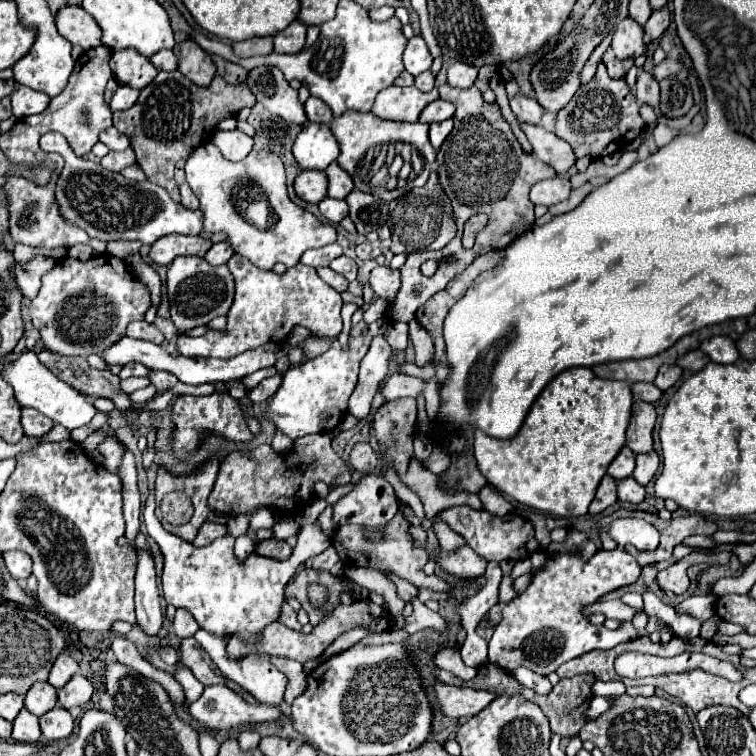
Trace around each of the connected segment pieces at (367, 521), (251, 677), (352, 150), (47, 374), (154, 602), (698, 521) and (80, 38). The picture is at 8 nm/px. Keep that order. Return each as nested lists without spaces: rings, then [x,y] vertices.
[[[367,473],[363,475],[355,485],[353,489],[343,495],[335,505],[333,505],[333,523],[337,527],[341,525],[361,525],[363,531],[365,531],[365,537],[371,541],[371,543],[379,543],[383,541],[383,529],[387,527],[387,523],[395,517],[397,513],[397,497],[395,497],[395,491],[393,487],[385,481],[385,477],[381,473]]]
[[[199,629],[199,631],[195,633],[195,639],[197,639],[197,643],[211,655],[211,659],[213,659],[213,663],[219,667],[219,671],[221,671],[227,679],[235,681],[239,687],[243,687],[245,691],[249,691],[249,693],[257,699],[257,703],[261,703],[261,705],[271,705],[271,707],[279,707],[279,705],[283,703],[283,695],[285,695],[285,687],[287,687],[287,677],[285,677],[281,671],[277,671],[277,669],[269,663],[269,655],[253,653],[253,655],[247,655],[245,659],[241,659],[241,661],[231,661],[231,659],[227,657],[227,653],[225,653],[227,639],[215,637],[213,633],[207,633],[207,631],[203,631],[203,629]]]
[[[349,111],[349,113],[343,113],[339,119],[333,119],[331,121],[331,131],[341,147],[341,153],[337,157],[337,163],[353,177],[353,183],[355,183],[355,189],[359,191],[369,191],[373,193],[373,185],[371,183],[365,183],[363,175],[359,175],[359,163],[363,161],[363,157],[377,145],[385,145],[385,143],[395,143],[395,141],[401,141],[401,143],[409,143],[409,145],[417,145],[417,147],[425,147],[429,145],[429,125],[427,123],[397,123],[397,121],[385,121],[385,119],[379,119],[375,117],[373,113],[359,113],[359,111]]]
[[[23,351],[17,359],[13,361],[5,361],[1,365],[1,375],[3,379],[15,389],[15,397],[21,403],[21,407],[33,407],[39,413],[47,415],[49,419],[53,419],[55,423],[61,423],[63,427],[67,427],[69,431],[73,431],[79,425],[87,425],[91,423],[93,415],[97,413],[97,409],[93,407],[91,397],[71,389],[67,383],[63,383],[59,377],[55,377],[39,359],[33,351]]]
[[[137,549],[137,573],[135,573],[135,611],[137,623],[147,635],[157,635],[163,623],[163,611],[159,603],[155,565],[147,549]]]
[[[619,509],[613,515],[631,515],[633,517],[633,513],[639,519],[651,521],[651,525],[661,535],[661,543],[659,543],[659,547],[655,551],[639,551],[639,549],[635,549],[635,559],[637,559],[637,563],[641,567],[651,565],[651,563],[659,563],[663,559],[669,559],[671,553],[673,553],[673,547],[679,545],[689,535],[695,535],[695,533],[699,533],[699,535],[711,535],[715,531],[715,523],[707,521],[707,519],[699,517],[699,515],[689,515],[689,517],[679,517],[679,519],[669,519],[669,521],[657,517],[655,513],[647,513],[647,511]]]
[[[77,5],[61,7],[55,17],[55,25],[61,37],[65,37],[71,45],[79,45],[85,51],[101,45],[99,25],[95,25],[95,19],[89,13],[83,13]]]

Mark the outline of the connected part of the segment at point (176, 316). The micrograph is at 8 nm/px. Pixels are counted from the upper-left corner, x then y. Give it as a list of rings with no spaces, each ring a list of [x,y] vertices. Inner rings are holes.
[[[175,257],[167,271],[167,295],[177,333],[185,335],[199,325],[207,325],[219,315],[227,315],[233,303],[233,275],[227,265],[211,267],[203,257]]]

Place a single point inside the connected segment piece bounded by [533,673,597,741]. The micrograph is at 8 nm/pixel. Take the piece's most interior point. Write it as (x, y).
(561, 705)

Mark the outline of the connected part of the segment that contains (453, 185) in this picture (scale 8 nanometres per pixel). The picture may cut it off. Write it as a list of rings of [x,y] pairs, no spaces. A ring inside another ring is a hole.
[[[449,85],[439,87],[441,99],[451,101],[457,111],[453,115],[455,127],[451,131],[451,137],[441,145],[437,153],[437,173],[439,173],[439,183],[447,197],[451,199],[453,205],[453,219],[457,225],[457,235],[439,251],[419,251],[407,255],[405,265],[399,269],[401,271],[401,287],[399,293],[395,295],[395,303],[389,305],[389,319],[391,321],[405,321],[409,323],[415,319],[415,311],[419,305],[423,305],[433,293],[441,291],[447,287],[447,283],[463,273],[467,265],[473,263],[473,259],[483,253],[483,251],[495,251],[495,249],[505,249],[515,237],[521,233],[529,231],[535,223],[533,215],[533,203],[529,199],[529,189],[549,177],[557,177],[555,169],[551,165],[539,161],[535,153],[525,153],[511,133],[511,127],[501,115],[499,105],[489,105],[483,101],[481,91],[477,87],[469,89],[453,89]],[[473,213],[485,213],[489,217],[487,227],[477,235],[473,249],[463,249],[461,237],[463,237],[463,225],[467,217]],[[453,253],[457,257],[455,263],[441,263],[437,273],[433,277],[425,277],[419,271],[419,265],[427,259],[443,259],[445,255]],[[421,285],[421,295],[413,295],[413,287]]]

